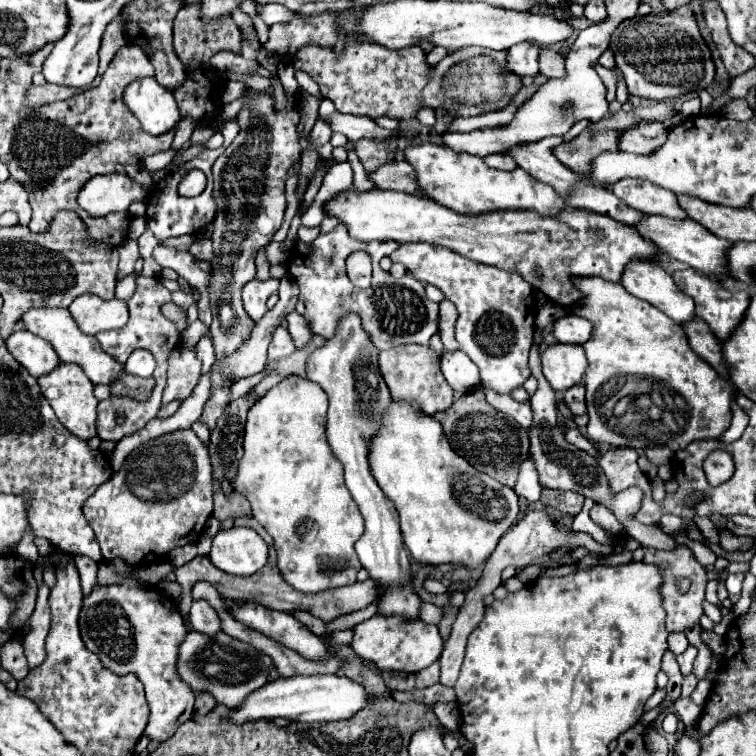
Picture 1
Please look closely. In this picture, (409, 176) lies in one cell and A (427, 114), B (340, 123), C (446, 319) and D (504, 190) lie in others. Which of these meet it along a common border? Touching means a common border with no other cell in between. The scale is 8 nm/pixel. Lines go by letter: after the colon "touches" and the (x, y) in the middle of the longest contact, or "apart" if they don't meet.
A: apart
B: apart
C: apart
D: touches (415, 175)

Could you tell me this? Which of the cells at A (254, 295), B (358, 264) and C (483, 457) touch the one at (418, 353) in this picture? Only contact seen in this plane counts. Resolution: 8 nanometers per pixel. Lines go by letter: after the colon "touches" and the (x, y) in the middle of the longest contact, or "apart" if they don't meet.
A: apart
B: apart
C: touches (444, 409)

